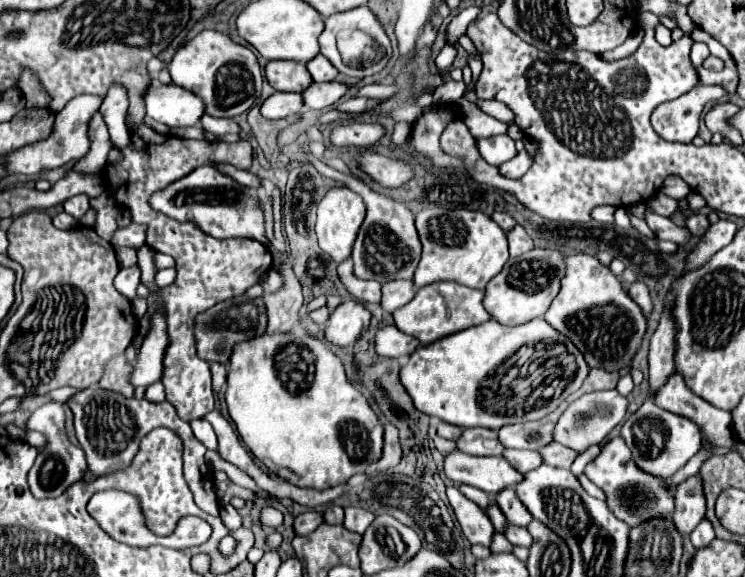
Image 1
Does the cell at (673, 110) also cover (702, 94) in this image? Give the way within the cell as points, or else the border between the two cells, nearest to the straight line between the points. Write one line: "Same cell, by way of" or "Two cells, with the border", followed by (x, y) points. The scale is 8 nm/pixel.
Same cell, by way of (690, 101)

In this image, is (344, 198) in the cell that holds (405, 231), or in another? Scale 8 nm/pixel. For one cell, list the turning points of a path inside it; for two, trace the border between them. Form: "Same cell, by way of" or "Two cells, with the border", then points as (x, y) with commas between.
Two cells, with the border (347, 187), (361, 195), (366, 206), (366, 216), (358, 231), (351, 258)

